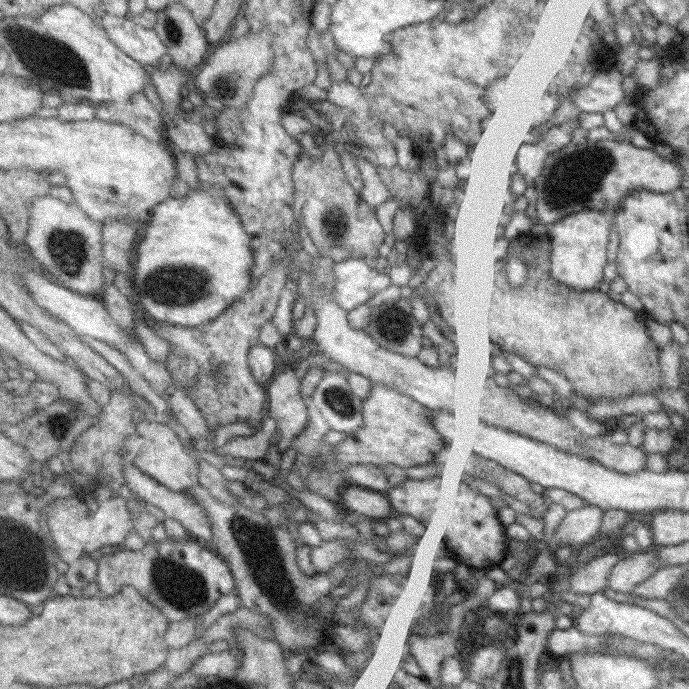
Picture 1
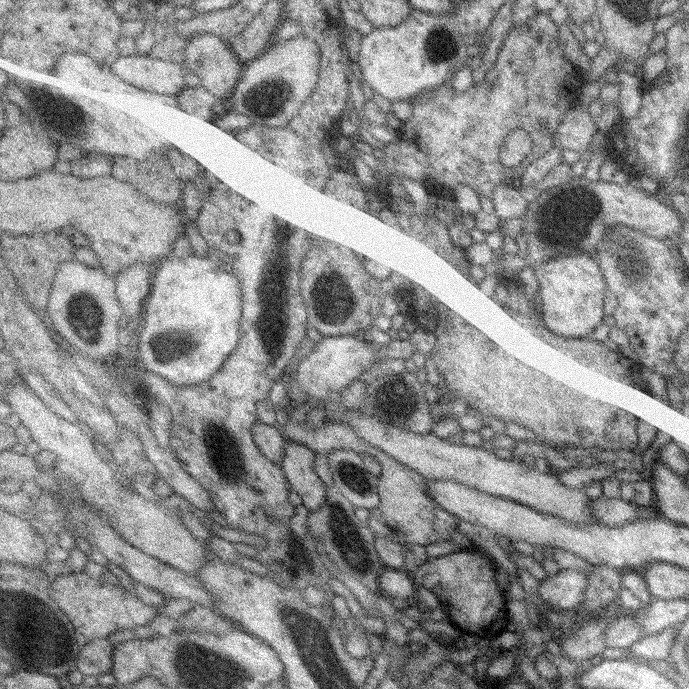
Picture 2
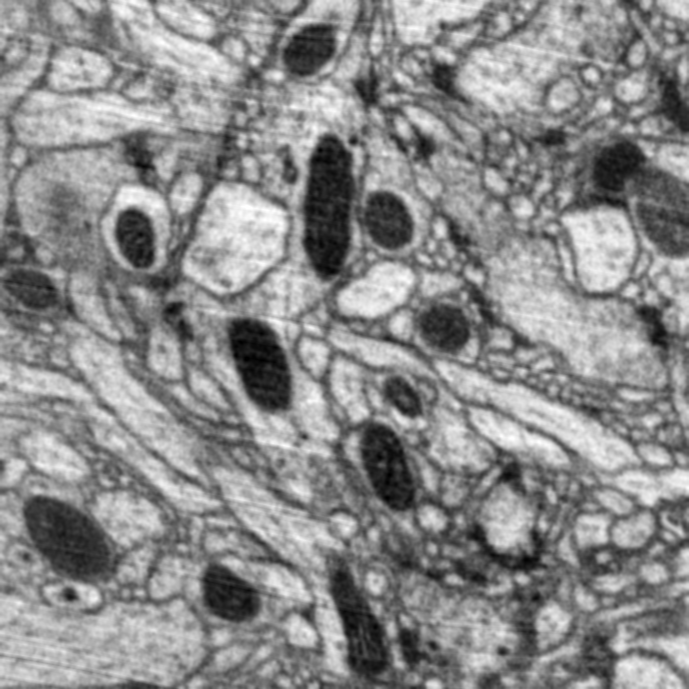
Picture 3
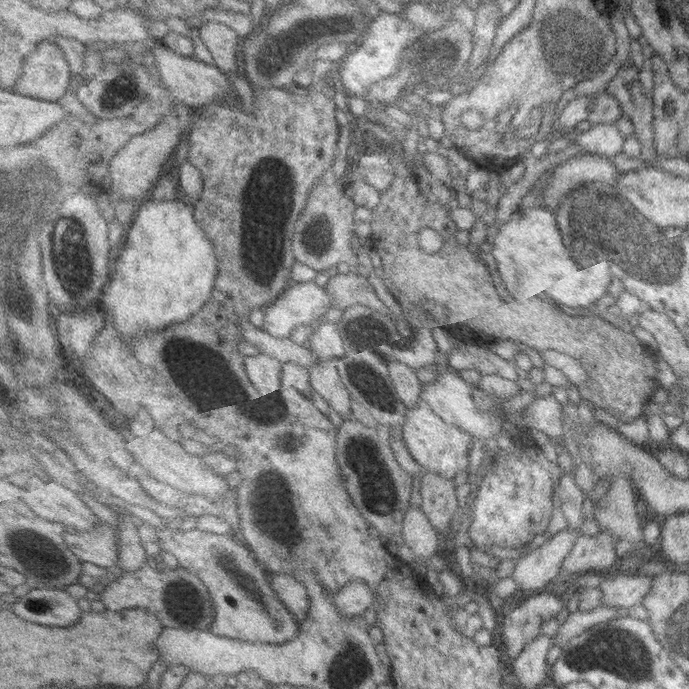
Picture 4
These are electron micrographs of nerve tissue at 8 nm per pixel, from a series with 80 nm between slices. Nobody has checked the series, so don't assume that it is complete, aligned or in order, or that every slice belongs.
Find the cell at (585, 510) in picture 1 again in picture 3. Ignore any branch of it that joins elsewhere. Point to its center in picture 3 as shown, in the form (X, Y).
(591, 531)

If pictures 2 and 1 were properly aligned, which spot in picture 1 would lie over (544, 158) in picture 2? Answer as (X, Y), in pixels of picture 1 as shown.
(572, 120)

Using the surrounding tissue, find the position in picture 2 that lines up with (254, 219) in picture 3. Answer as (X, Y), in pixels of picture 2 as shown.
(204, 305)

